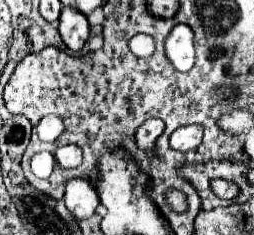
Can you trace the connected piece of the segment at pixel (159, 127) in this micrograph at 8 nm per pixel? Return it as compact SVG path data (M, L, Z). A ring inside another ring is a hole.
M149 119L149 121L145 121L145 123L137 129L137 133L135 133L137 147L139 147L139 149L151 149L153 143L155 143L155 139L163 133L163 129L165 129L165 125L163 125L161 119Z

